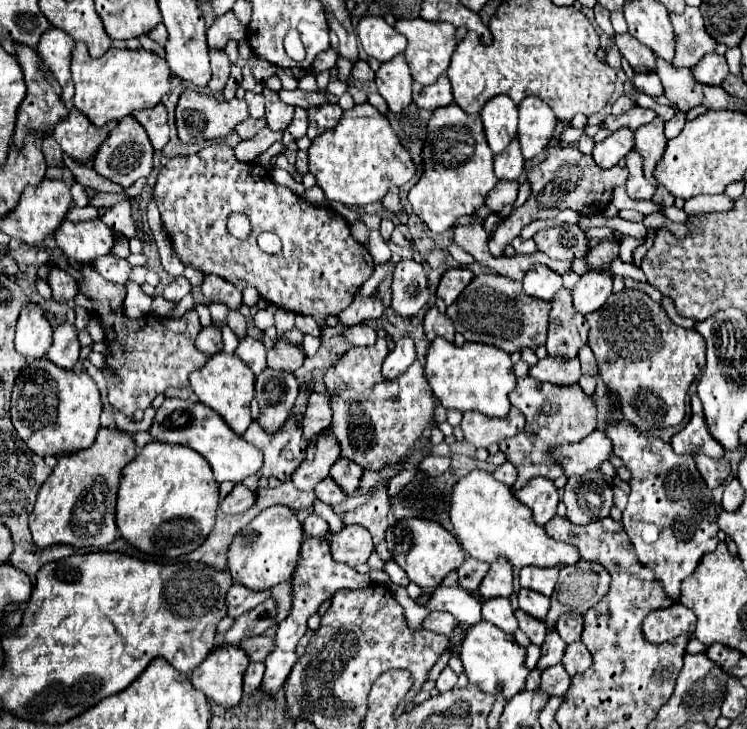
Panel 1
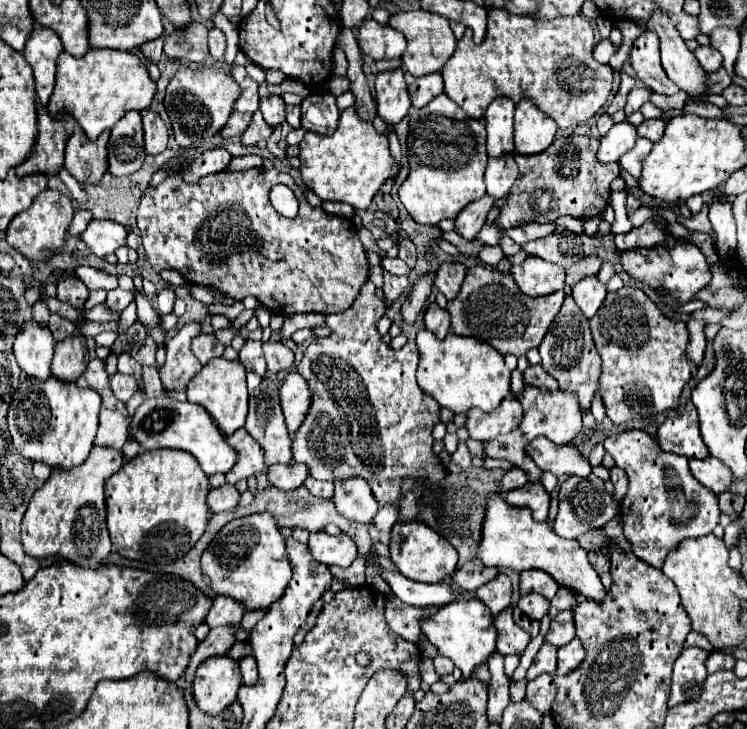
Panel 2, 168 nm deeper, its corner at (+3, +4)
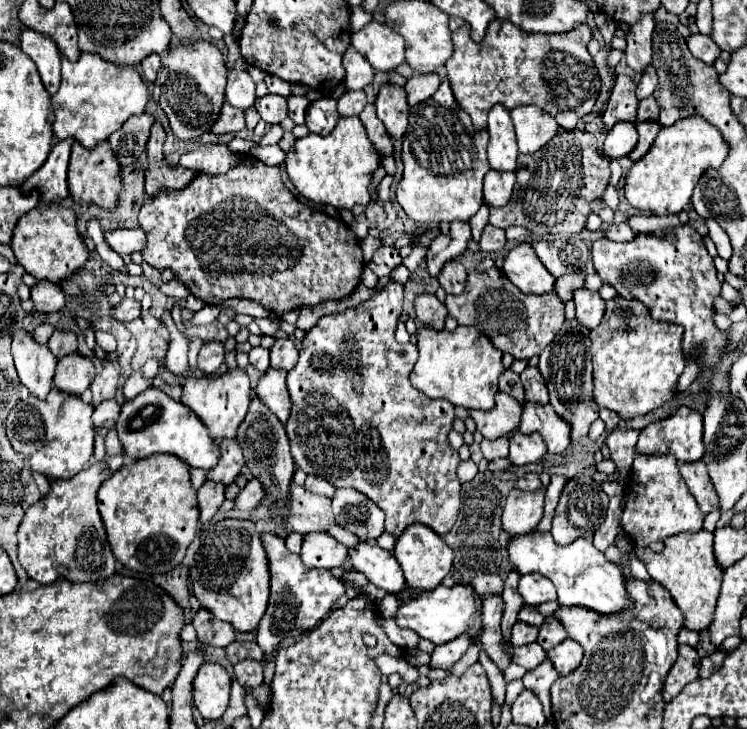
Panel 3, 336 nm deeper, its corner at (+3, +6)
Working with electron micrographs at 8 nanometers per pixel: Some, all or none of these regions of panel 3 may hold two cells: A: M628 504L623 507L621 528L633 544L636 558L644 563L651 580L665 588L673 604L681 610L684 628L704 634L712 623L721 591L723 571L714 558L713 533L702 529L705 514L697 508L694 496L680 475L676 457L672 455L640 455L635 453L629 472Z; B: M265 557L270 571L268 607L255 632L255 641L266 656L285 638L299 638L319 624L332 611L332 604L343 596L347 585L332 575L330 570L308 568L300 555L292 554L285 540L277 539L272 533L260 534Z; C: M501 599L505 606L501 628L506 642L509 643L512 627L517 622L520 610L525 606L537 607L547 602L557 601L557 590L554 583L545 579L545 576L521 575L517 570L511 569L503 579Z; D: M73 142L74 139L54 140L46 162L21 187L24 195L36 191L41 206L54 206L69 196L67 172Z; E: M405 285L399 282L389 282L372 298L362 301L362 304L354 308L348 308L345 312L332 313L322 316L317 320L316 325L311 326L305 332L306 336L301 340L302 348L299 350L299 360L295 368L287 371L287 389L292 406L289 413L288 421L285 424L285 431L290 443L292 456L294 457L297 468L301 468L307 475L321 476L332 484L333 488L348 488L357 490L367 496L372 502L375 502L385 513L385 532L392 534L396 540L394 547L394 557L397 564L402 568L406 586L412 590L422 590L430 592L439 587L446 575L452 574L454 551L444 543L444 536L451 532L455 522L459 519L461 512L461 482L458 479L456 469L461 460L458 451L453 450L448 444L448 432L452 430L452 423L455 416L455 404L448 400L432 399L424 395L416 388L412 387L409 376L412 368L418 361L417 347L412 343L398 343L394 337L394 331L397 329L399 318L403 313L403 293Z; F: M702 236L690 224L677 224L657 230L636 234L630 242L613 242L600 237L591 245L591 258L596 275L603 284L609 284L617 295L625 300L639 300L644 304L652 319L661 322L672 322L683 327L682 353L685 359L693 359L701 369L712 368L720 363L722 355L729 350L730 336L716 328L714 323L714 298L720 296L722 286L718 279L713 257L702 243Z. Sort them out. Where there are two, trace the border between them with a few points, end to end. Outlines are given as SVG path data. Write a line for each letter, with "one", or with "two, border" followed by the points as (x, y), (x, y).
A: two, border (701, 529), (680, 531), (669, 536), (663, 542), (660, 551), (639, 545), (633, 546)
B: one
C: two, border (521, 575), (517, 591), (526, 605)
D: one
E: two, border (443, 536), (422, 523), (412, 523), (397, 539)
F: one

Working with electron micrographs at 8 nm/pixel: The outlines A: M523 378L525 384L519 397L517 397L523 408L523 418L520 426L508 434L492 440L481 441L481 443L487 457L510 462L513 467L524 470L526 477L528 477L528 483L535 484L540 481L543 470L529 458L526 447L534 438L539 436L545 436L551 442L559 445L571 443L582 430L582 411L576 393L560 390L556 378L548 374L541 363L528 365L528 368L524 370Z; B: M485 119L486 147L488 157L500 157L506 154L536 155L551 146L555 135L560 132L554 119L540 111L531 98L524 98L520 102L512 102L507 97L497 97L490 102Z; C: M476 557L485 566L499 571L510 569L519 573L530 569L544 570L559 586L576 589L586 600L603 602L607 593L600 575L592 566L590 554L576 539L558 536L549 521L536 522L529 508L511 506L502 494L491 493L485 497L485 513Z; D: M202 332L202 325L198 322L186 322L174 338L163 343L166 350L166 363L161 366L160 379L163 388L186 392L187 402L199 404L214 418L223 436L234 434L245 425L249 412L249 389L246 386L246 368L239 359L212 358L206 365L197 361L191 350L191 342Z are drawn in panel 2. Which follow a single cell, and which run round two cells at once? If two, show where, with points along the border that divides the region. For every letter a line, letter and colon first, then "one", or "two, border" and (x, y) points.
A: two, border (525, 383), (547, 389), (558, 389)
B: two, border (515, 103), (512, 133), (514, 151)
C: one
D: two, border (202, 364), (199, 370), (187, 382), (185, 391)

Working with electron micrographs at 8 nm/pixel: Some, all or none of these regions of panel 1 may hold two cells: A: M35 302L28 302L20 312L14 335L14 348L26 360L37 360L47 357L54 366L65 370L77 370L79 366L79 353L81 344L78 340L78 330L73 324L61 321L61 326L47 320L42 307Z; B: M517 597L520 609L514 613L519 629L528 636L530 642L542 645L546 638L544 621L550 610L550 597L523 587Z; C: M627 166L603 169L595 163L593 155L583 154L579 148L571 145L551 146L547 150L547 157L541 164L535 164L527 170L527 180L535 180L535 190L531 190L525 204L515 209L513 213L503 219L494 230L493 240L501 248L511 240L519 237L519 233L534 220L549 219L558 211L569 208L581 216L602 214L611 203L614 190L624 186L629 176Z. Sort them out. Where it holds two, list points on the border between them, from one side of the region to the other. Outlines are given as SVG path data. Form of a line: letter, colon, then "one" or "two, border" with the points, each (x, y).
A: two, border (54, 326), (51, 345), (46, 351), (46, 356)
B: two, border (520, 609), (532, 616), (543, 621)
C: one

